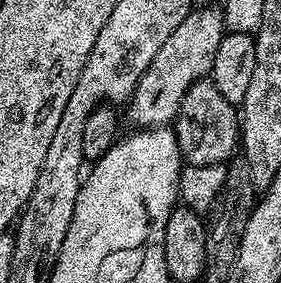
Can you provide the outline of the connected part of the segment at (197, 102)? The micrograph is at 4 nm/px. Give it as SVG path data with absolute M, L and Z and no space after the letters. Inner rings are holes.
M210 77L194 82L185 92L179 105L179 114L173 123L175 138L179 141L183 161L188 166L226 164L236 157L241 146L241 114L229 104L211 82Z

